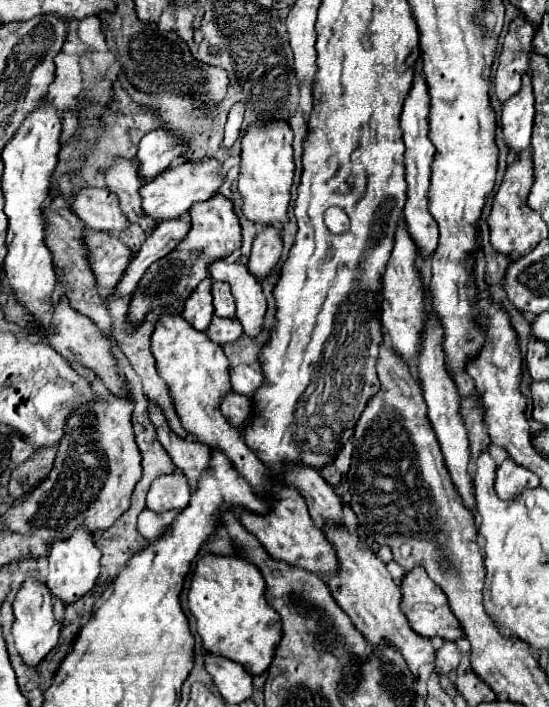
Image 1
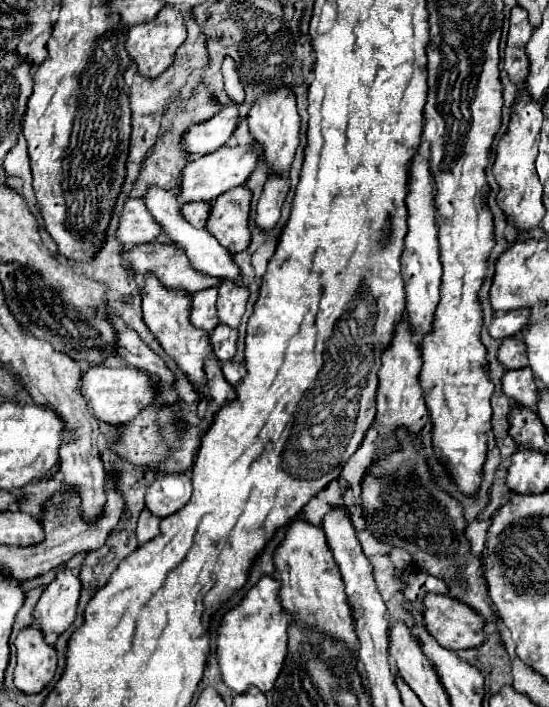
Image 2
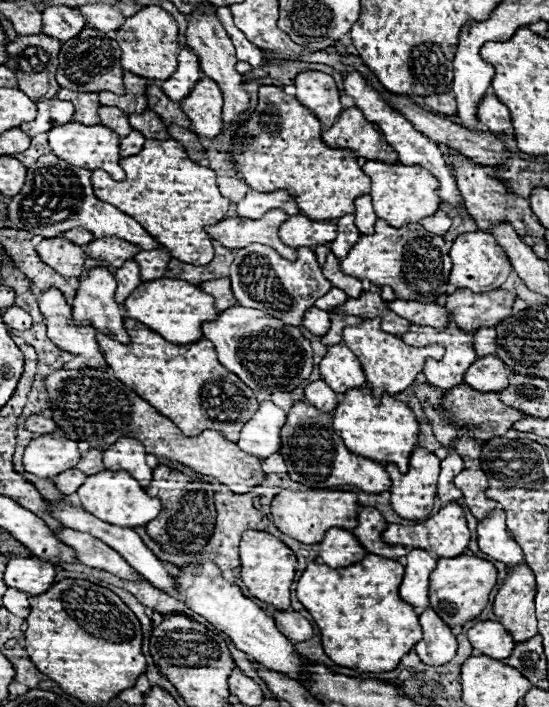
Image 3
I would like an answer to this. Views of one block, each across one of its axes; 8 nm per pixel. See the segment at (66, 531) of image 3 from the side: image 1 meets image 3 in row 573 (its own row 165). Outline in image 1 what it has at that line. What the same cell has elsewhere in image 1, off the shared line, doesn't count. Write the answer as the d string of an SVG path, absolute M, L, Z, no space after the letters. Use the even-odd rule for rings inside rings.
M114 158L112 166L104 172L104 176L108 190L118 196L122 214L130 222L142 224L142 228L146 228L146 232L150 234L156 224L152 220L146 220L146 216L142 216L140 196L138 196L138 188L142 186L142 180L138 180L136 164L126 158Z

